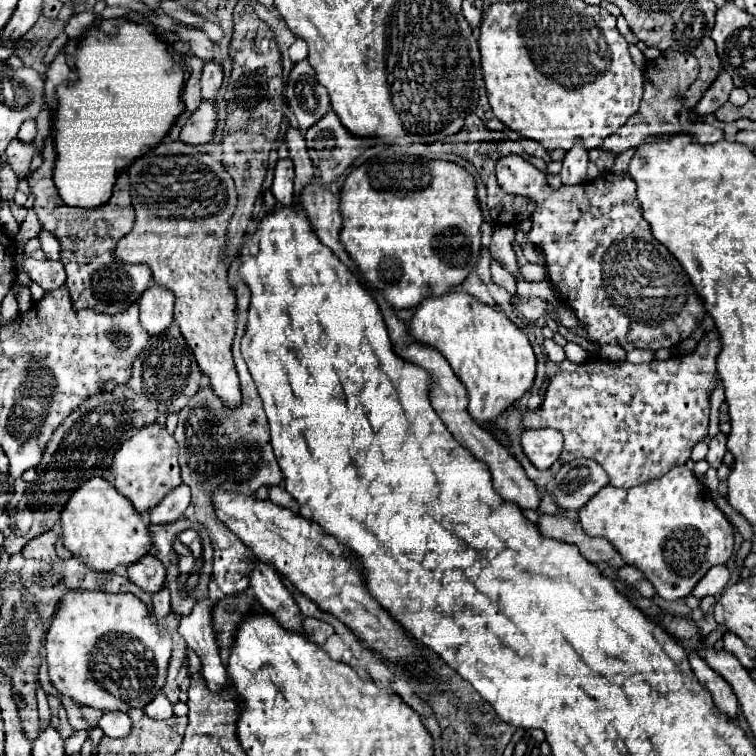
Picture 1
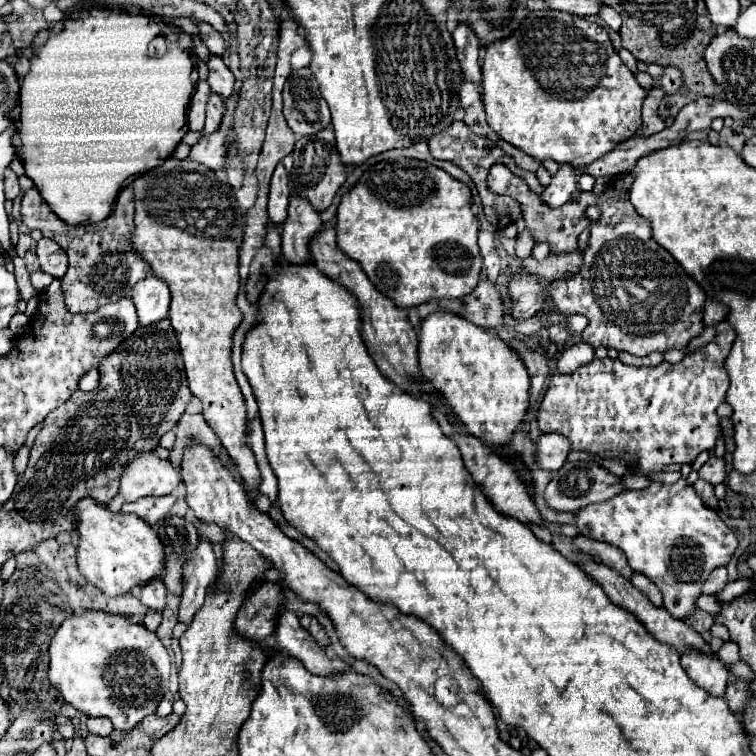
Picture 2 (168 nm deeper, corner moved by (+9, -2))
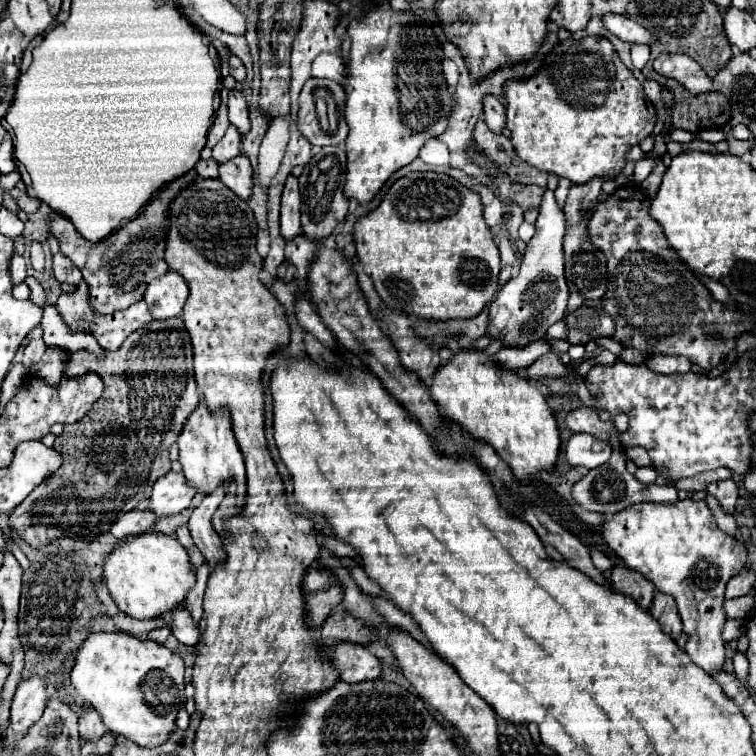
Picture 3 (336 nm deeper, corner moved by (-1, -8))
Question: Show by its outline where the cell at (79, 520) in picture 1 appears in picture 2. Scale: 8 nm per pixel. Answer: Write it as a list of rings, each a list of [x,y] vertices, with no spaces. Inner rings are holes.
[[[80,499],[76,505],[76,531],[80,535],[78,543],[78,569],[80,573],[98,589],[102,589],[108,597],[118,597],[130,593],[134,587],[140,587],[142,583],[150,583],[152,579],[160,579],[164,573],[164,545],[158,537],[158,533],[144,523],[144,519],[136,515],[124,515],[124,513],[112,513],[106,507],[100,507],[92,499]]]

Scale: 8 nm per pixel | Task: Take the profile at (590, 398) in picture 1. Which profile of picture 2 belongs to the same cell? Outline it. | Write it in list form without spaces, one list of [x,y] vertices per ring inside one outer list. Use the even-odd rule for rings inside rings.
[[[728,321],[718,323],[716,329],[718,335],[712,343],[676,365],[664,361],[656,367],[632,367],[620,359],[594,357],[574,373],[554,375],[538,411],[540,431],[568,437],[572,449],[622,459],[644,475],[658,473],[672,463],[692,465],[702,451],[714,451],[718,437],[722,437],[716,409],[726,399],[724,359],[736,331]]]

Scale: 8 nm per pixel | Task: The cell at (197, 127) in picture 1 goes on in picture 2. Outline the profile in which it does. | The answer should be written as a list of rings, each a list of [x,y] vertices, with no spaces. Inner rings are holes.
[[[218,131],[212,135],[204,135],[198,145],[192,147],[190,159],[206,165],[212,171],[224,171],[228,167],[226,163],[226,135],[220,135]]]

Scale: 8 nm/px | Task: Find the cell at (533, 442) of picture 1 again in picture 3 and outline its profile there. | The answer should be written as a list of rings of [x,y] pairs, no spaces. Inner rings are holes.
[[[576,433],[568,441],[566,461],[572,467],[594,469],[598,465],[604,465],[610,459],[610,453],[612,453],[612,447],[606,441],[594,439],[594,435],[588,435],[588,433]]]

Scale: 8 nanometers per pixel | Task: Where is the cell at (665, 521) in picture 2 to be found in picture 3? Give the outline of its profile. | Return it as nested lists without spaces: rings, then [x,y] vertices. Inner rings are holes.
[[[678,499],[670,505],[630,505],[630,509],[622,509],[602,525],[602,539],[628,567],[640,571],[658,591],[676,599],[684,633],[690,637],[686,643],[690,661],[710,675],[722,671],[726,661],[720,635],[726,623],[722,609],[724,587],[730,577],[744,569],[748,559],[746,545],[722,533],[706,501],[694,499]]]

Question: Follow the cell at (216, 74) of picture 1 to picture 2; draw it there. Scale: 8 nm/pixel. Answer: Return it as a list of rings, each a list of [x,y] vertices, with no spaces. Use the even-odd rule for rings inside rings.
[[[210,95],[210,101],[208,101],[208,111],[206,111],[206,125],[204,125],[204,135],[210,135],[214,131],[218,131],[220,127],[220,121],[222,121],[222,115],[224,115],[224,103],[218,95]]]

